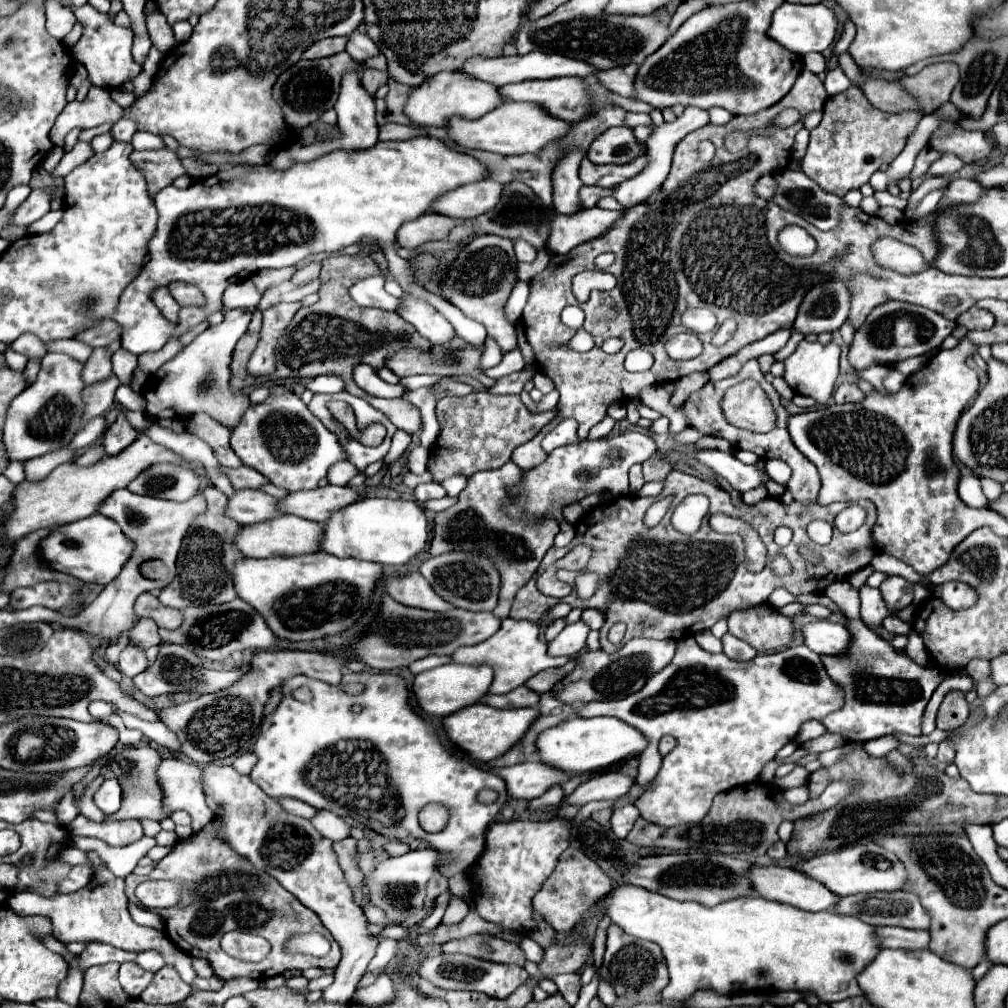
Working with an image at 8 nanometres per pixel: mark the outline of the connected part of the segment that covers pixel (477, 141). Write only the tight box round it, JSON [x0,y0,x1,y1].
[446,101,572,155]

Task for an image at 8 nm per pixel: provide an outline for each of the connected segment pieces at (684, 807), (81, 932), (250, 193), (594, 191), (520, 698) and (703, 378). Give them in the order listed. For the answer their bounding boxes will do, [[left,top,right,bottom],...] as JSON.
[[576,637,842,827],[8,865,196,985],[108,137,486,355],[580,187,612,207],[484,687,538,709],[670,372,709,406]]

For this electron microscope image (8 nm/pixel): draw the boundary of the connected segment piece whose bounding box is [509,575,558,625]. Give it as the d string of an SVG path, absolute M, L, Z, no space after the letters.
M536 575L518 591L510 611L509 617L515 620L525 619L534 621L536 625L542 625L542 619L548 609L552 609L556 603L556 597L542 595L536 589Z

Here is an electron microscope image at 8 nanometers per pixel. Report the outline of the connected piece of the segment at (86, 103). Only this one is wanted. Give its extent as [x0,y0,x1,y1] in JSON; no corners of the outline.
[50,87,124,147]

